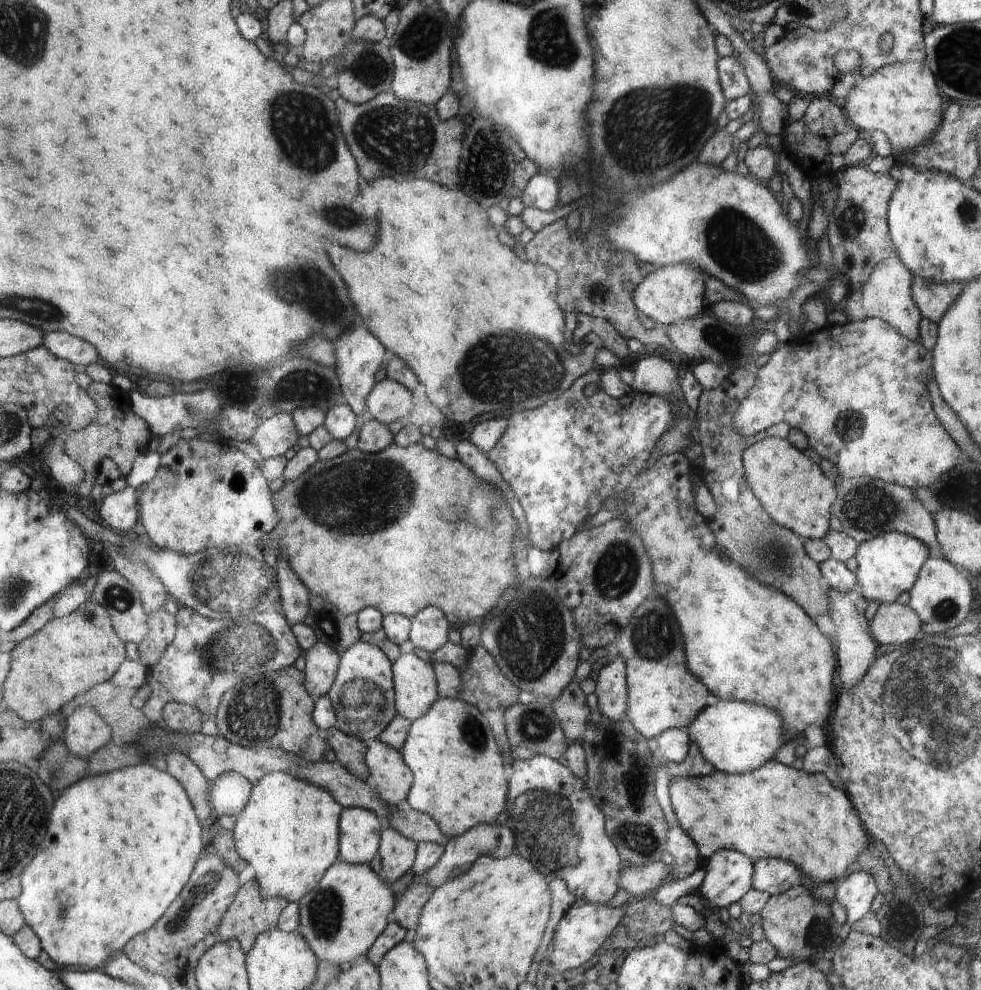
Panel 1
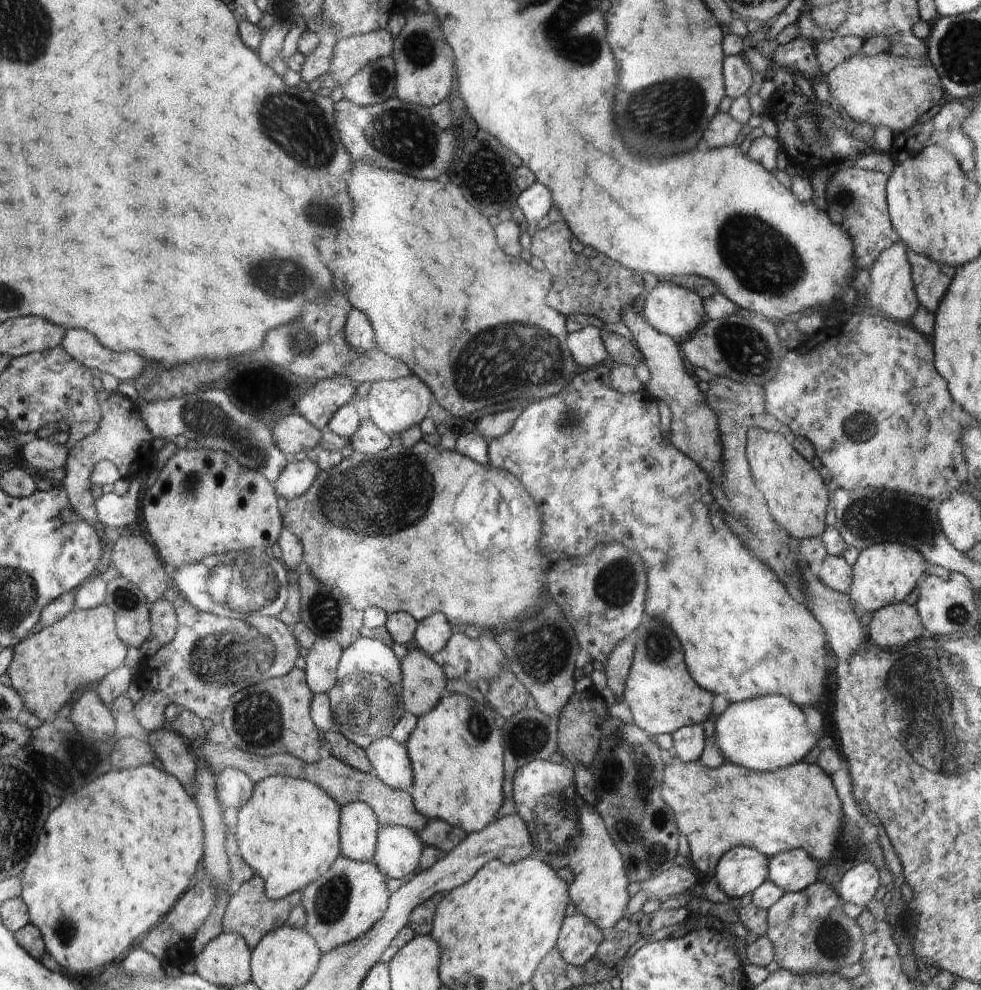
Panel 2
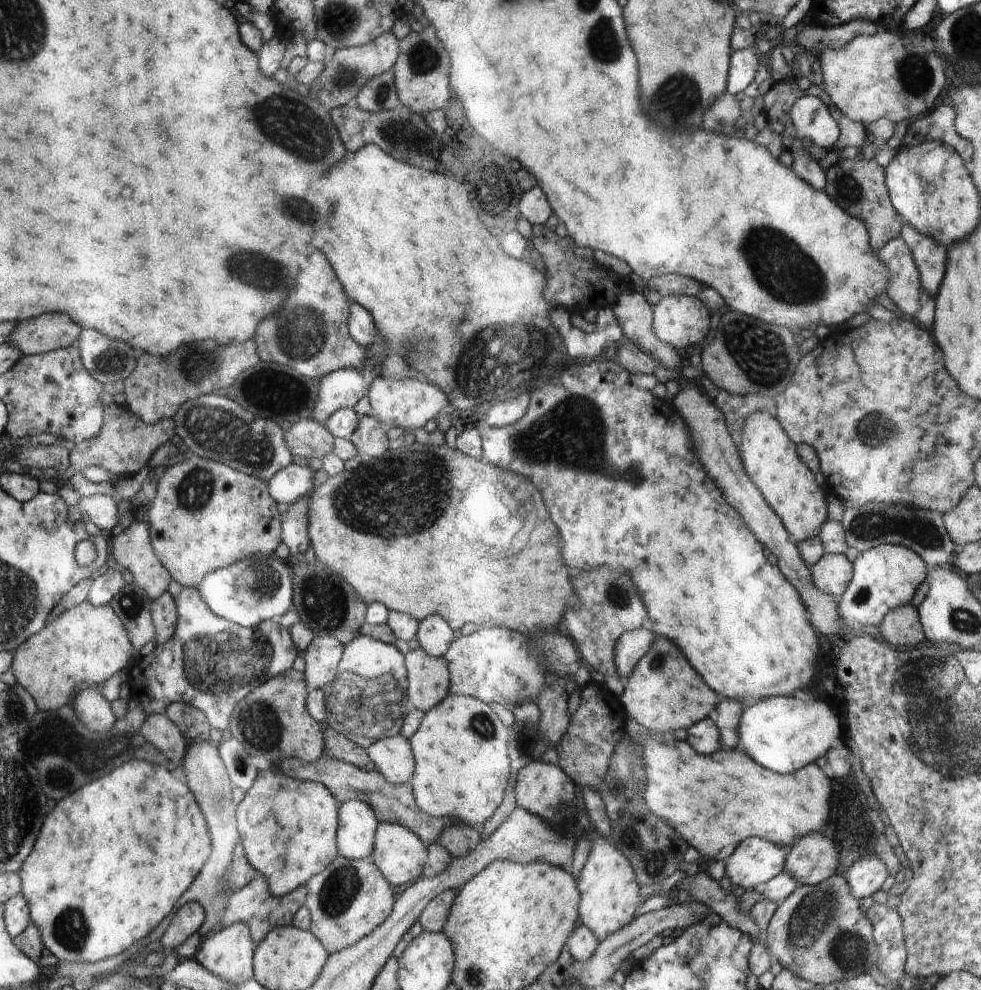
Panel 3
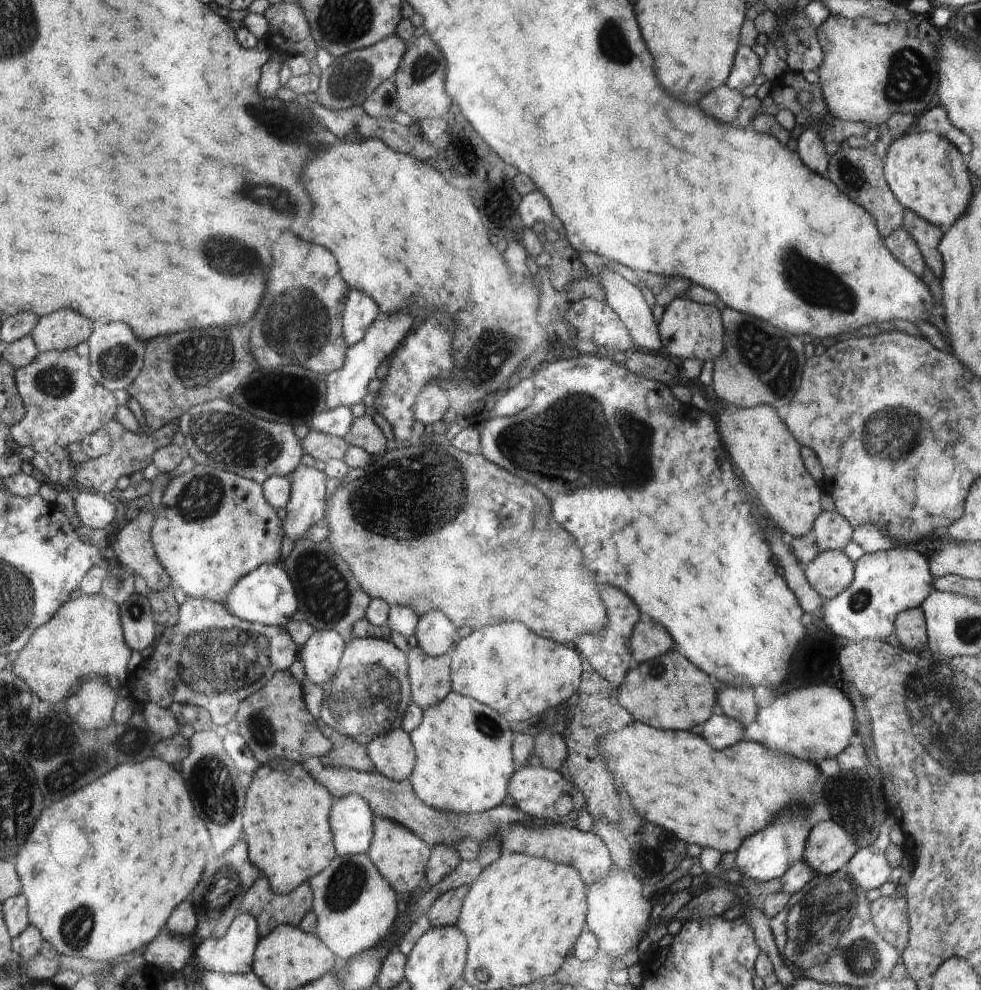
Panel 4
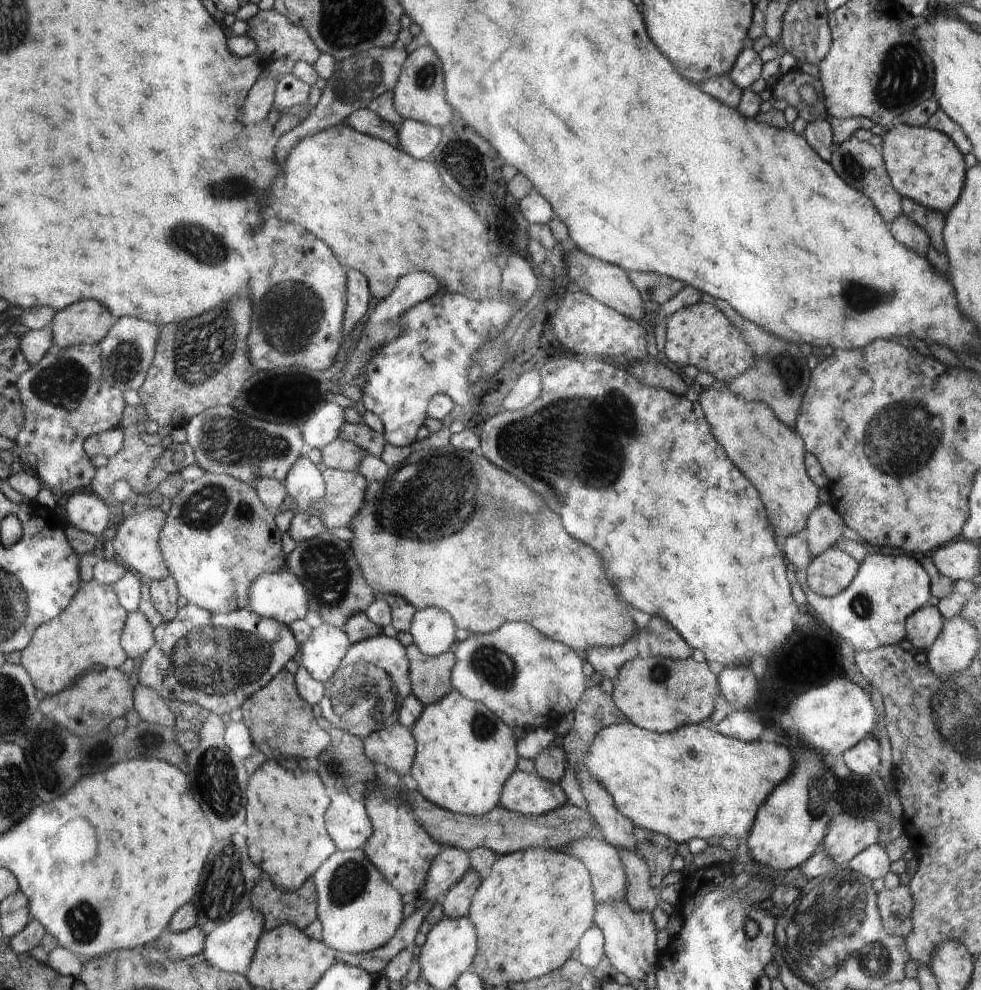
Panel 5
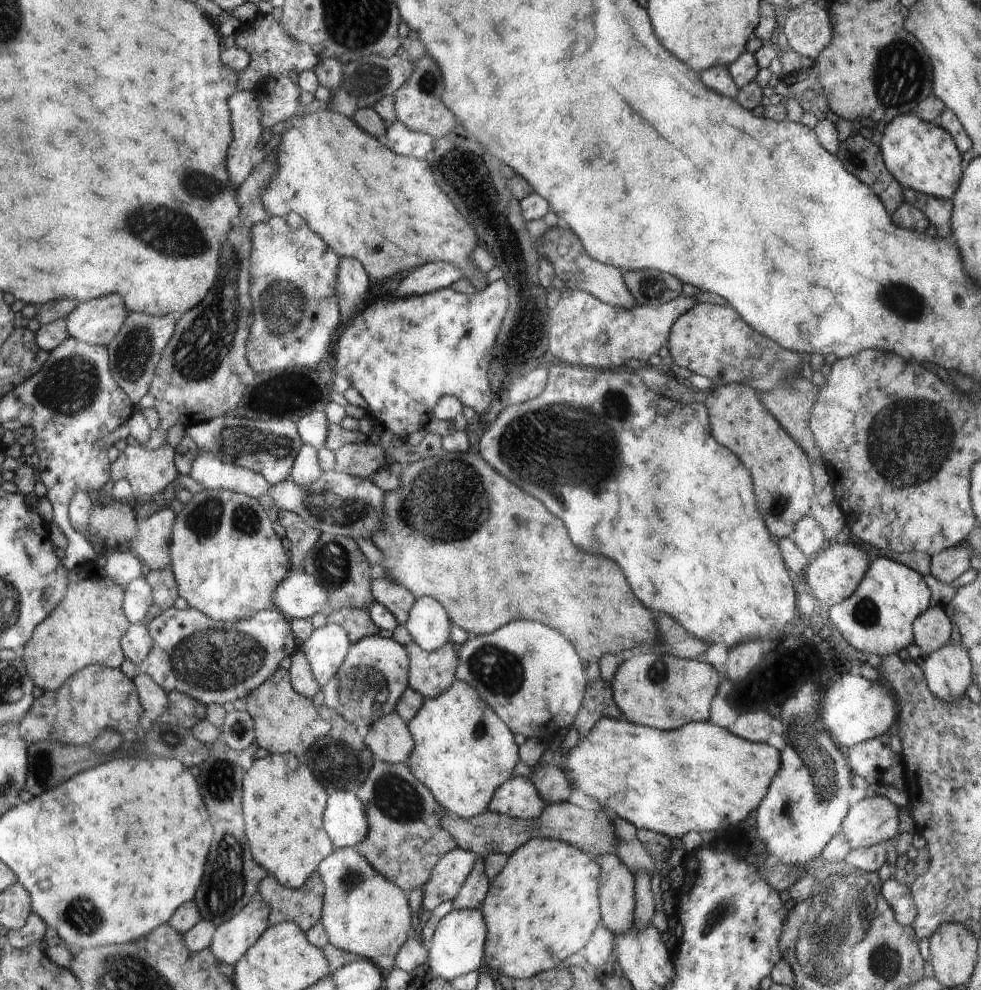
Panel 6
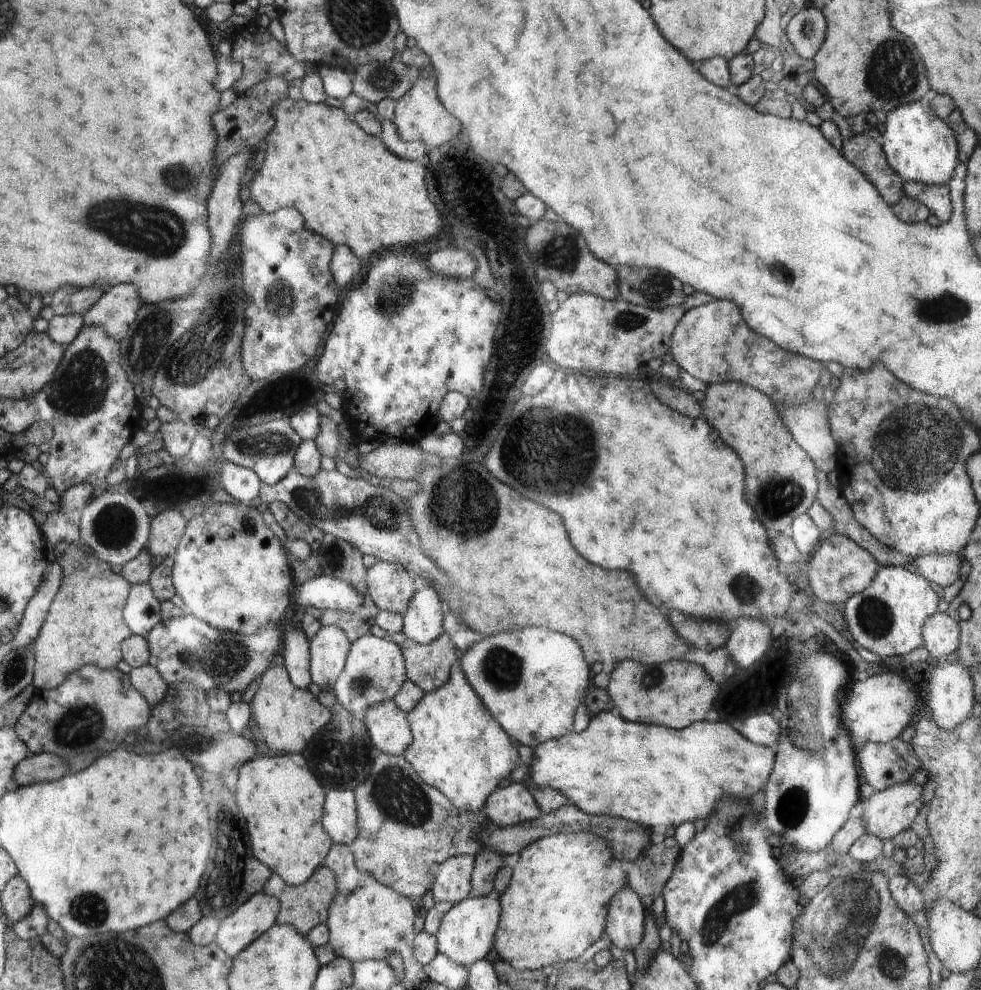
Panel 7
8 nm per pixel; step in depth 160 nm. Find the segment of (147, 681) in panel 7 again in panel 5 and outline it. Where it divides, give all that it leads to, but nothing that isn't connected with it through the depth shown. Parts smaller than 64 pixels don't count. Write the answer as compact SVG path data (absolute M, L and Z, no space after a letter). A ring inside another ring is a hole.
M136 685L134 687L134 704L142 721L168 728L175 727L176 714L169 707L168 702L153 688Z

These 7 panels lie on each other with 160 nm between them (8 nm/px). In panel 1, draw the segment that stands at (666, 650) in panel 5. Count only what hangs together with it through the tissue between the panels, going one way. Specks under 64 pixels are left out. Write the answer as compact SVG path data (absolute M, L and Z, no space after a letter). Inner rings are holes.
M616 656L604 665L599 674L594 691L598 697L598 712L614 722L626 718L628 673L625 660Z

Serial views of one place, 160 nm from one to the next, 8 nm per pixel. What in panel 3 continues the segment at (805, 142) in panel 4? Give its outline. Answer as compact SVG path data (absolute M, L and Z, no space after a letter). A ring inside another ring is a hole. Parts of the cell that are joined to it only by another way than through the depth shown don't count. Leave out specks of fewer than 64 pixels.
M800 139L794 140L792 147L788 149L792 153L794 158L791 170L798 176L802 178L806 184L810 184L812 188L816 190L822 190L825 188L825 170L821 166L820 161L814 160L806 148L802 146L802 141Z

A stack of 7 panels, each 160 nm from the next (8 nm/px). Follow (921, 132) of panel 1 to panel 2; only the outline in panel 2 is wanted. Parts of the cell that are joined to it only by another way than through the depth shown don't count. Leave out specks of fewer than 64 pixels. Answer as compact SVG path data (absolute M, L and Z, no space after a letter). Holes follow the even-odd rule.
M886 51L875 56L859 52L838 64L827 76L831 96L851 119L874 127L886 126L896 135L918 124L918 118L937 105L945 92L927 59L910 59Z

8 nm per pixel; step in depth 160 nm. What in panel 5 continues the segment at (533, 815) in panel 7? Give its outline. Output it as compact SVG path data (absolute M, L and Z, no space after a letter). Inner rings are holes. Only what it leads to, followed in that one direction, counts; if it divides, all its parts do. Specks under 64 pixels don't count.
M520 769L505 783L501 796L503 809L523 815L545 815L566 803L567 794L560 784Z

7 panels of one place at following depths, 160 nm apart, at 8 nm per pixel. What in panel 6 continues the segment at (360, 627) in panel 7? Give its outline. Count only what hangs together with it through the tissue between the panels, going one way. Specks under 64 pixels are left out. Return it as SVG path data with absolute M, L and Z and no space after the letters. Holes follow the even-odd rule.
M338 607L327 610L328 621L342 625L352 642L358 642L361 638L378 634L379 628L372 622L369 609L359 607Z

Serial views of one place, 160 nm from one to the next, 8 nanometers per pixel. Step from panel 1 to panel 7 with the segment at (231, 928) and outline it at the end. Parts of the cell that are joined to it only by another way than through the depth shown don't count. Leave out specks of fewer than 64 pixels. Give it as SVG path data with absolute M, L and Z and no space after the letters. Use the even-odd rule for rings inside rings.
M324 864L317 868L308 882L298 886L289 885L281 876L274 873L266 883L265 892L281 900L282 908L277 924L293 925L306 938L314 927L326 923L329 919L329 906L337 894L337 882L334 871Z

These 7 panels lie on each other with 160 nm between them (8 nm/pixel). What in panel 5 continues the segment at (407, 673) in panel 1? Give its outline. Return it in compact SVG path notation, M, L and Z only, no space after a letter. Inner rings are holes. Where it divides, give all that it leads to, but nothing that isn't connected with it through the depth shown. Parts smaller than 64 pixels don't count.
M412 643L408 646L408 653L412 676L416 681L416 695L420 702L424 706L440 702L452 690L452 686L450 686L450 670L452 670L452 666L457 664L452 650L440 653L438 656L428 656L417 647L417 644Z

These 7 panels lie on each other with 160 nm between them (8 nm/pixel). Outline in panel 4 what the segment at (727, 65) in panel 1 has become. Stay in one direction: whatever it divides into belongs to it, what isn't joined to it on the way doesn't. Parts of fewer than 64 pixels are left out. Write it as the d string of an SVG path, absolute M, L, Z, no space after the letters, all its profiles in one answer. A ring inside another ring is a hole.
M743 45L738 48L737 60L734 60L733 73L727 86L730 90L742 93L745 88L754 83L759 73L761 73L761 61L753 48Z

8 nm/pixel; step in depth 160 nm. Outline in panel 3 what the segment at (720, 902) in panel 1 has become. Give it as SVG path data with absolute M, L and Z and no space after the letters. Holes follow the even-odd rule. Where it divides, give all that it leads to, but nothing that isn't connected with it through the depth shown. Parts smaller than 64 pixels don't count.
M762 838L744 840L738 844L738 852L725 860L725 874L732 885L746 891L760 889L768 880L785 870L784 862L790 850Z

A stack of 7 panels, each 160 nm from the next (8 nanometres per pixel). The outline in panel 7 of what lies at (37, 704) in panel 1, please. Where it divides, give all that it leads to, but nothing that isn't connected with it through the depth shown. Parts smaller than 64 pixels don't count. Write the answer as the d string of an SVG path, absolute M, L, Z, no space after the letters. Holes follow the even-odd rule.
M63 538L55 544L54 558L62 567L62 581L44 626L32 642L36 664L33 685L39 692L60 686L64 678L86 664L117 669L125 660L121 644L132 635L122 620L122 608L132 585L122 574L114 573L106 561L94 558L78 543L67 543Z

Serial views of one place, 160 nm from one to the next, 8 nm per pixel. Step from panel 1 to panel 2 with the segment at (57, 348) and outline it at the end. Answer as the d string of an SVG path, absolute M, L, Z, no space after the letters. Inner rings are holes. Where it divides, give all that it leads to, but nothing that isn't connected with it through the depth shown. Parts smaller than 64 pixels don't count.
M70 330L70 336L64 336L60 347L66 350L70 357L84 364L87 368L94 368L96 373L106 372L114 376L120 383L130 383L134 376L140 376L144 368L144 358L134 352L112 352L102 348L100 342L84 330Z

